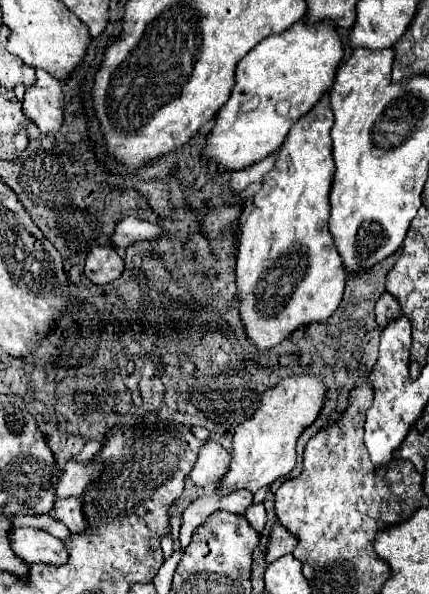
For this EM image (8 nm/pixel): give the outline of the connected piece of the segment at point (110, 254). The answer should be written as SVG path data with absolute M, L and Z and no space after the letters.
M98 246L88 252L84 274L94 284L108 284L116 278L120 278L124 270L124 260L118 256L118 252L112 246Z

